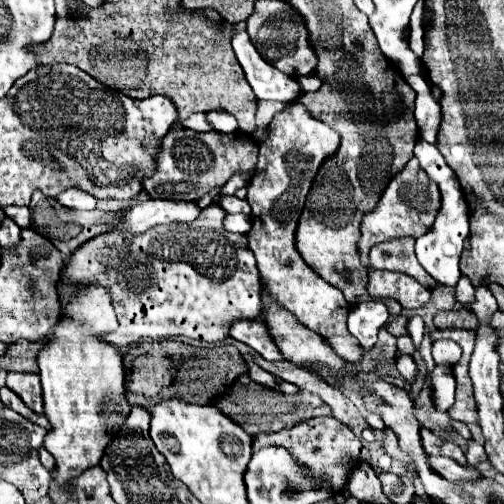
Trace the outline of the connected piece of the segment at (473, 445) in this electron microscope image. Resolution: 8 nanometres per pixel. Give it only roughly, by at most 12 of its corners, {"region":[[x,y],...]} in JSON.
{"region":[[469,440],[467,464],[489,460],[487,452],[479,442]]}

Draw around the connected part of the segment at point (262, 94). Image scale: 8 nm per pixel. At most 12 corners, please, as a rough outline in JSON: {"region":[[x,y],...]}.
{"region":[[247,30],[233,52],[259,100],[293,102],[299,84],[265,62]]}

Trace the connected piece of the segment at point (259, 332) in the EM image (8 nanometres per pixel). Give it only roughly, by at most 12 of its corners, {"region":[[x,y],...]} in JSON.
{"region":[[257,318],[233,320],[229,336],[251,346],[269,362],[287,358],[269,328]]}

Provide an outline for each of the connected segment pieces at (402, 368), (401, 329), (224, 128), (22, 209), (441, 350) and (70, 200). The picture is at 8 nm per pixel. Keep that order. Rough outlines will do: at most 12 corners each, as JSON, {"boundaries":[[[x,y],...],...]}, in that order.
{"boundaries":[[[407,354],[395,356],[395,366],[403,378],[415,382],[415,362]],[[405,316],[387,322],[387,332],[393,336],[405,334]],[[205,112],[213,132],[231,134],[237,120],[229,112]],[[9,206],[3,212],[21,228],[31,222],[27,206]],[[451,340],[433,344],[433,360],[441,364],[457,364],[461,346]],[[65,190],[55,198],[73,210],[95,210],[97,200],[81,190]]]}

